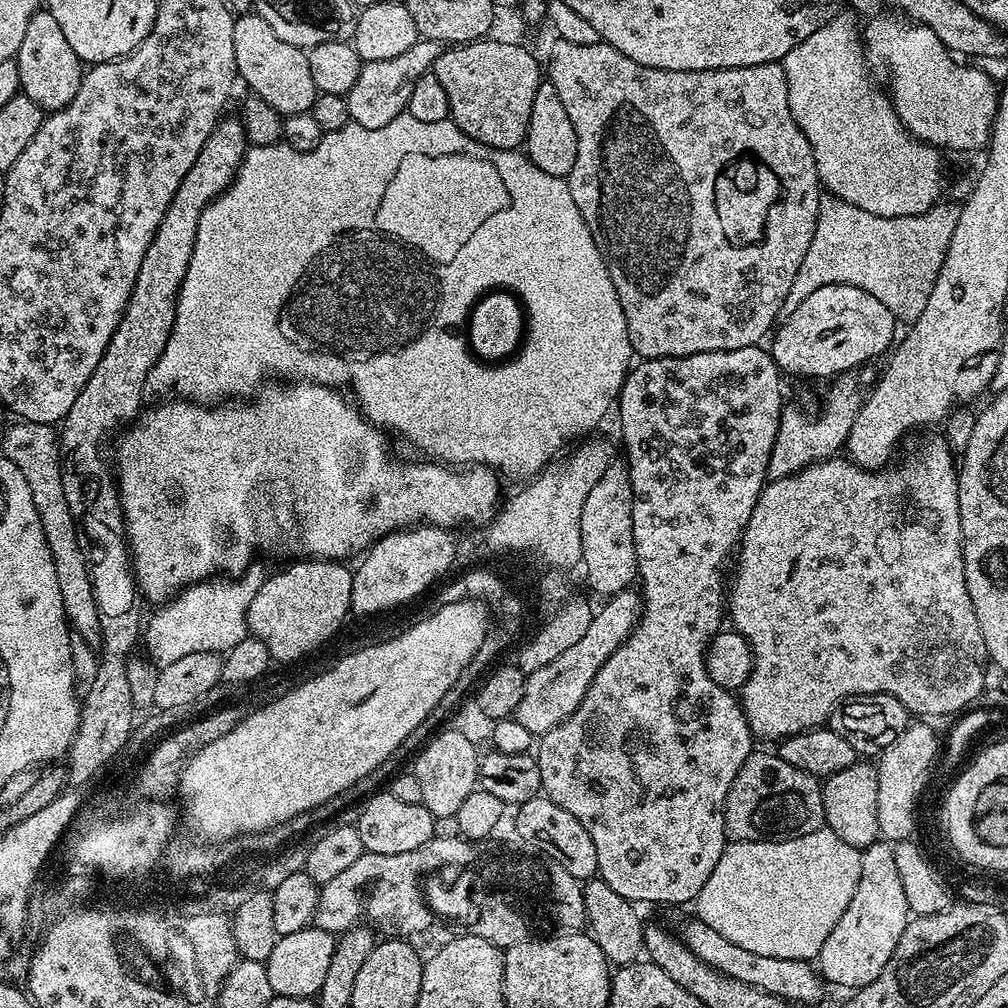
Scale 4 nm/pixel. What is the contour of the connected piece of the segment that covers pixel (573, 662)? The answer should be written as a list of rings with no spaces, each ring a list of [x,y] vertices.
[[[629,590],[619,592],[616,596],[607,597],[604,609],[597,611],[590,622],[590,630],[582,634],[579,642],[574,642],[570,650],[565,650],[554,658],[547,666],[542,666],[542,670],[534,670],[527,673],[522,690],[522,702],[518,702],[514,713],[514,719],[522,722],[526,730],[530,730],[533,738],[544,736],[550,730],[554,730],[586,698],[586,690],[590,690],[590,682],[602,670],[606,658],[626,642],[626,638],[632,633],[637,620],[640,618],[642,611],[642,596],[639,591]]]

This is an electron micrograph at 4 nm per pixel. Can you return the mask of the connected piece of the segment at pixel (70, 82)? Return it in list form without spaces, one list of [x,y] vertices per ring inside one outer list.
[[[37,10],[30,18],[30,26],[26,26],[26,38],[22,38],[22,46],[16,51],[16,65],[20,78],[20,91],[30,102],[38,102],[45,113],[51,114],[62,110],[70,102],[74,102],[74,94],[78,94],[82,61],[70,50],[70,42],[66,42],[66,34],[62,34],[62,26],[54,19],[54,14],[47,10]]]

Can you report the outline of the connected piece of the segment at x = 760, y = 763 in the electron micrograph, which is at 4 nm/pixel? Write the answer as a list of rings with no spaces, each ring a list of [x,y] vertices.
[[[760,750],[753,751],[746,758],[746,762],[742,762],[738,774],[734,774],[734,782],[730,782],[730,790],[724,803],[724,831],[729,841],[789,840],[823,827],[824,789],[817,777],[798,770],[798,766],[790,766],[790,762],[782,762],[778,754],[772,753],[771,756],[770,753]]]

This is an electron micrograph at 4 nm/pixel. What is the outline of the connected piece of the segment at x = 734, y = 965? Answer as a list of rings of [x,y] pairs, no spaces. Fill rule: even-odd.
[[[691,918],[678,929],[678,935],[689,950],[707,964],[708,967],[721,972],[723,976],[729,976],[737,984],[745,984],[751,988],[757,988],[788,1001],[789,1005],[808,1004],[811,1000],[820,1000],[824,996],[825,981],[819,971],[806,960],[786,960],[784,958],[766,958],[766,954],[754,954],[742,946],[734,946],[730,938],[722,938],[718,930],[706,926],[698,918]]]

